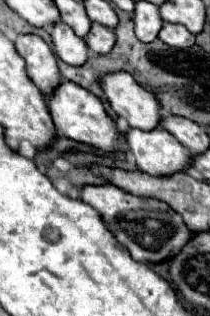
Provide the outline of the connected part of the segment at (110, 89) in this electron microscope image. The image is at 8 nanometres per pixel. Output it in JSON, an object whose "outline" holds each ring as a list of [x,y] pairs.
{"outline":[[[107,74],[101,78],[101,88],[111,108],[125,118],[131,128],[153,130],[161,124],[161,102],[157,102],[149,90],[143,90],[131,74]]]}

